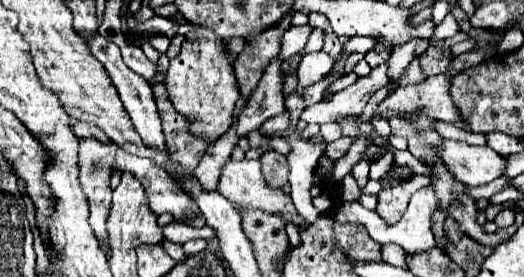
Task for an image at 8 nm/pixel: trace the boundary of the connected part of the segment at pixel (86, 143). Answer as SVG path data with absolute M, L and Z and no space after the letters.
M78 138L78 166L80 166L80 186L82 192L88 198L88 208L90 208L90 216L88 216L88 224L92 226L100 248L106 252L106 256L110 258L110 246L108 246L108 232L106 232L106 218L108 218L108 210L110 210L110 202L112 202L112 188L110 188L110 172L108 172L108 164L116 158L116 154L122 150L122 146L118 146L116 142L108 140L102 142L98 138Z

